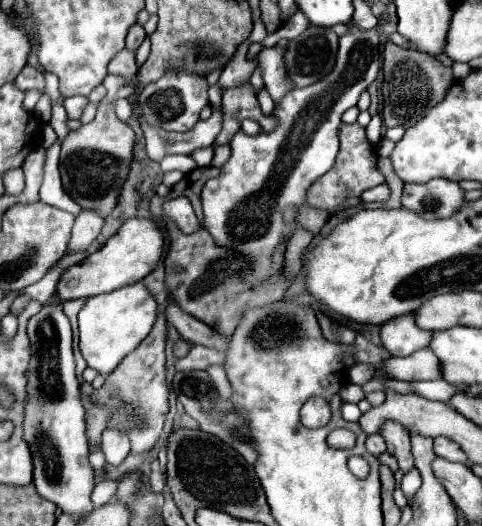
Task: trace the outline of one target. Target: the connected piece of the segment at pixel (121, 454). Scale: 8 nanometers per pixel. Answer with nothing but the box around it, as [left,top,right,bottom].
[101,428,129,466]

